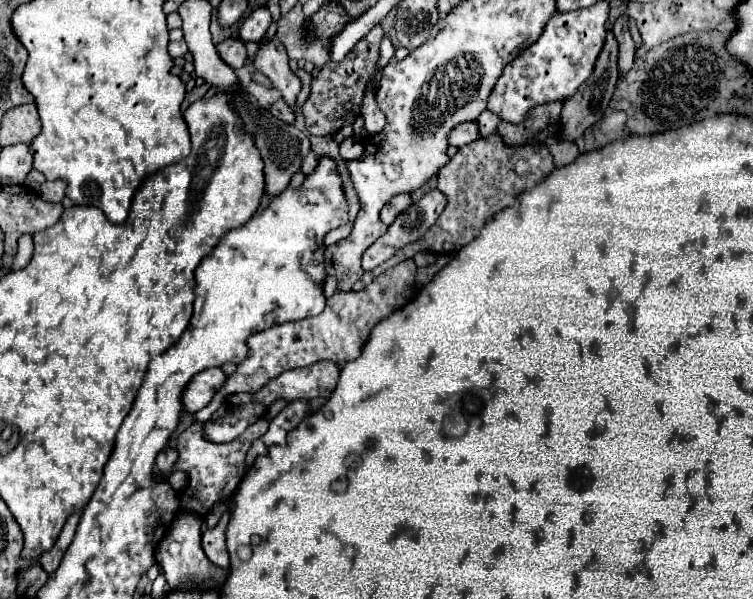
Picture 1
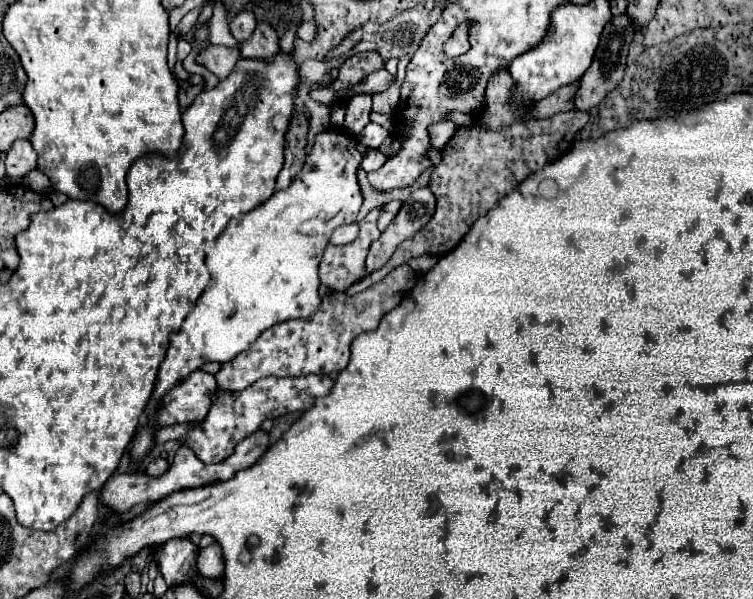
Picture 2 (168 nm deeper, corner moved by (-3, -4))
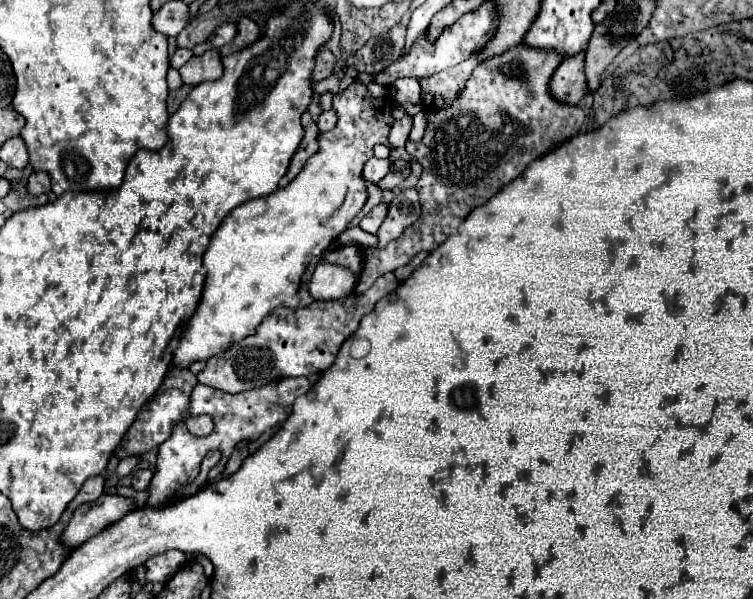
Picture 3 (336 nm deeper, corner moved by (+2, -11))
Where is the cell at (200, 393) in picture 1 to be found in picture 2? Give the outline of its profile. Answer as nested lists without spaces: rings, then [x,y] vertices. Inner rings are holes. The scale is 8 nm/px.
[[[201,369],[191,373],[163,397],[157,409],[157,423],[161,427],[167,427],[173,423],[203,421],[211,405],[211,395],[215,391],[217,381],[211,373]]]

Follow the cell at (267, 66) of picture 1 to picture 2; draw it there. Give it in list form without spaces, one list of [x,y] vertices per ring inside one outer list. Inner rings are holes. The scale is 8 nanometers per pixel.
[[[259,21],[255,33],[251,35],[251,39],[239,45],[239,51],[243,59],[273,59],[281,51],[279,37],[269,23]]]

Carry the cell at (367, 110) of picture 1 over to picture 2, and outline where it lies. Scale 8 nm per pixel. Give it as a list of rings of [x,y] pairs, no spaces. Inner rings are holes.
[[[359,93],[359,95],[349,99],[347,115],[345,115],[345,121],[343,121],[343,129],[347,133],[357,135],[369,123],[371,97],[373,97],[373,93]]]

